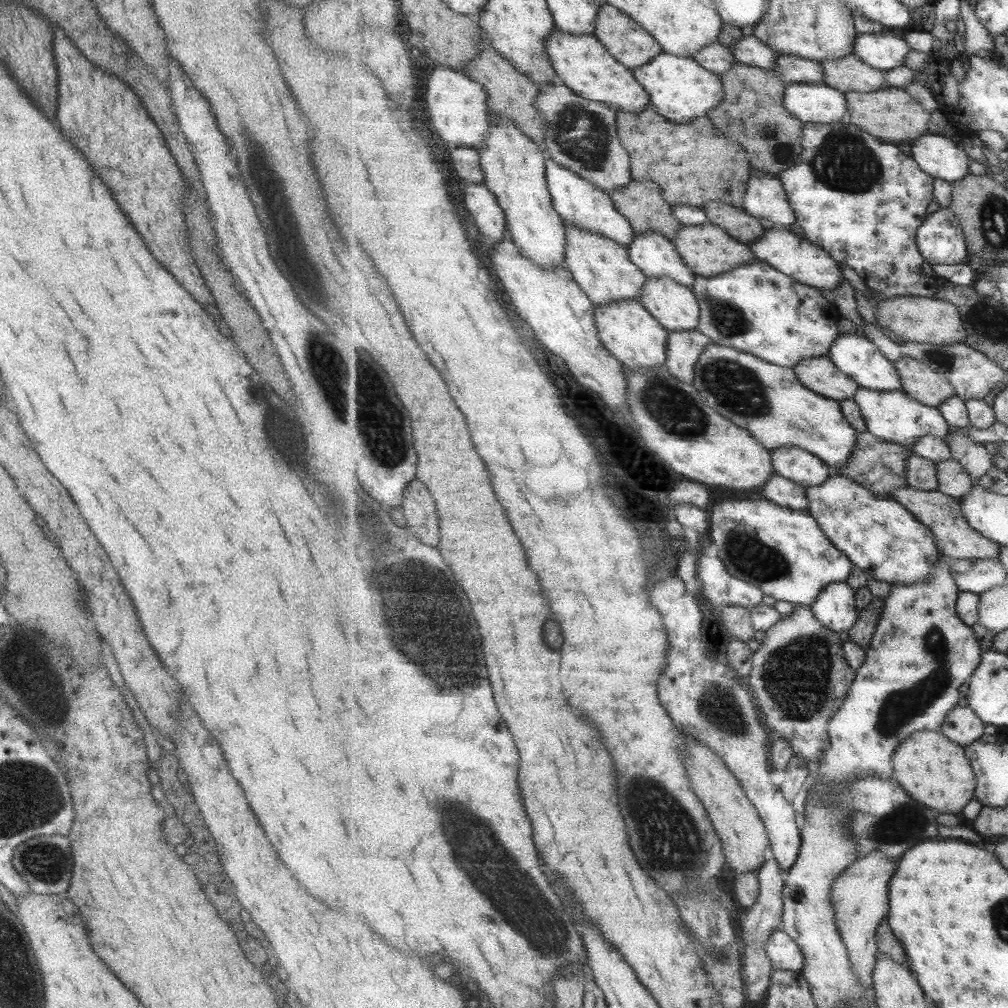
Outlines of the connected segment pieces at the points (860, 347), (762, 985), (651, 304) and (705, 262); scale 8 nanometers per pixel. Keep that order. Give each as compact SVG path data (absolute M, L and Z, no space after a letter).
M840 334L831 345L827 356L839 367L839 370L842 370L849 378L853 378L863 388L878 391L902 390L901 377L894 362L888 359L871 339L862 334Z
M770 856L766 864L757 871L760 880L760 895L757 902L747 909L746 915L743 914L738 918L737 927L743 962L742 978L746 988L747 1002L753 1006L765 998L765 993L768 994L767 990L772 983L774 974L773 965L765 951L765 942L771 938L771 934L775 934L784 926L784 883L781 880L781 870L782 866L779 861Z
M648 277L638 299L666 329L698 328L701 307L691 287L669 277Z
M711 222L702 224L701 226L682 226L676 232L675 238L672 239L675 248L683 257L686 265L694 270L697 275L704 277L712 277L724 272L733 270L736 266L749 264L753 260L757 260L754 250L747 243L742 243L733 238L725 229L714 225Z

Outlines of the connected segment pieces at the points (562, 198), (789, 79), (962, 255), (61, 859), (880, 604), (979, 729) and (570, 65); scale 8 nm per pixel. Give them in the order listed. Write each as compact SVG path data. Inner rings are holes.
M549 156L546 159L546 173L555 210L559 211L564 221L587 230L595 231L596 233L607 235L607 238L615 239L628 248L637 232L634 231L634 227L631 226L629 219L625 218L616 209L615 203L609 193L605 192L595 183L583 178L582 175L564 167L555 159L549 158Z
M778 53L776 74L788 85L790 83L823 83L823 67L820 62Z
M950 207L928 215L919 227L917 242L921 255L931 263L963 263L969 253L963 227Z
M36 836L21 842L13 849L12 867L35 894L65 894L72 873L72 850L67 836Z
M874 597L858 614L857 622L848 630L849 638L853 639L865 650L870 647L878 622L883 612L885 600Z
M969 706L955 707L941 726L942 734L951 738L951 742L959 742L963 746L979 740L987 733L985 730L991 729Z
M553 29L547 38L549 58L560 83L571 87L583 98L606 102L616 113L629 112L641 114L651 103L650 94L643 88L631 68L626 67L614 57L595 35L569 34L561 29Z

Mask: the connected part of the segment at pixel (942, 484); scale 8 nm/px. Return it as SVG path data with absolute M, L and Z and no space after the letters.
M954 459L937 463L937 473L939 473L939 491L960 500L973 490L976 483L965 466Z

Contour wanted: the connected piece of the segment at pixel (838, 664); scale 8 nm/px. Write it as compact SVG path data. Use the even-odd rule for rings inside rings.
M797 605L795 606L795 612L793 614L783 615L782 620L777 625L772 626L770 630L765 631L765 638L760 643L758 649L753 655L753 668L750 672L749 688L755 700L759 703L763 720L767 721L767 724L772 728L773 731L779 732L781 736L790 740L791 746L797 755L803 755L808 761L818 762L823 756L823 753L830 747L829 738L829 721L839 712L842 704L845 702L848 690L850 686L855 682L856 670L851 668L849 662L847 662L846 654L843 648L843 640L839 636L838 632L831 630L826 624L823 624L816 616L814 611L809 606Z

